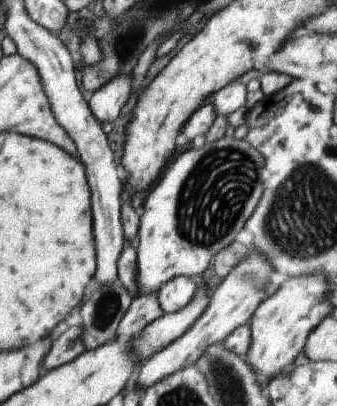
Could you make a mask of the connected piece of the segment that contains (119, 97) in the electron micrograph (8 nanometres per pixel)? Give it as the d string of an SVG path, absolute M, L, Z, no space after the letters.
M130 74L116 75L91 96L89 106L99 122L114 122L132 96L134 84Z

